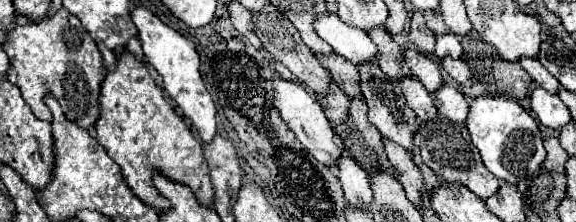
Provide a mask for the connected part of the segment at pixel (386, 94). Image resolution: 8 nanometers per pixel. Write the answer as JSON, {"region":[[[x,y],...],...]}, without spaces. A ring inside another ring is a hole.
{"region":[[[367,61],[359,65],[359,77],[361,77],[361,95],[369,107],[369,121],[379,129],[379,133],[391,141],[395,141],[397,145],[405,147],[407,151],[411,151],[413,147],[413,133],[417,131],[417,121],[415,121],[415,113],[413,109],[409,109],[405,105],[405,99],[401,99],[401,85],[397,79],[387,77],[377,63]]]}

